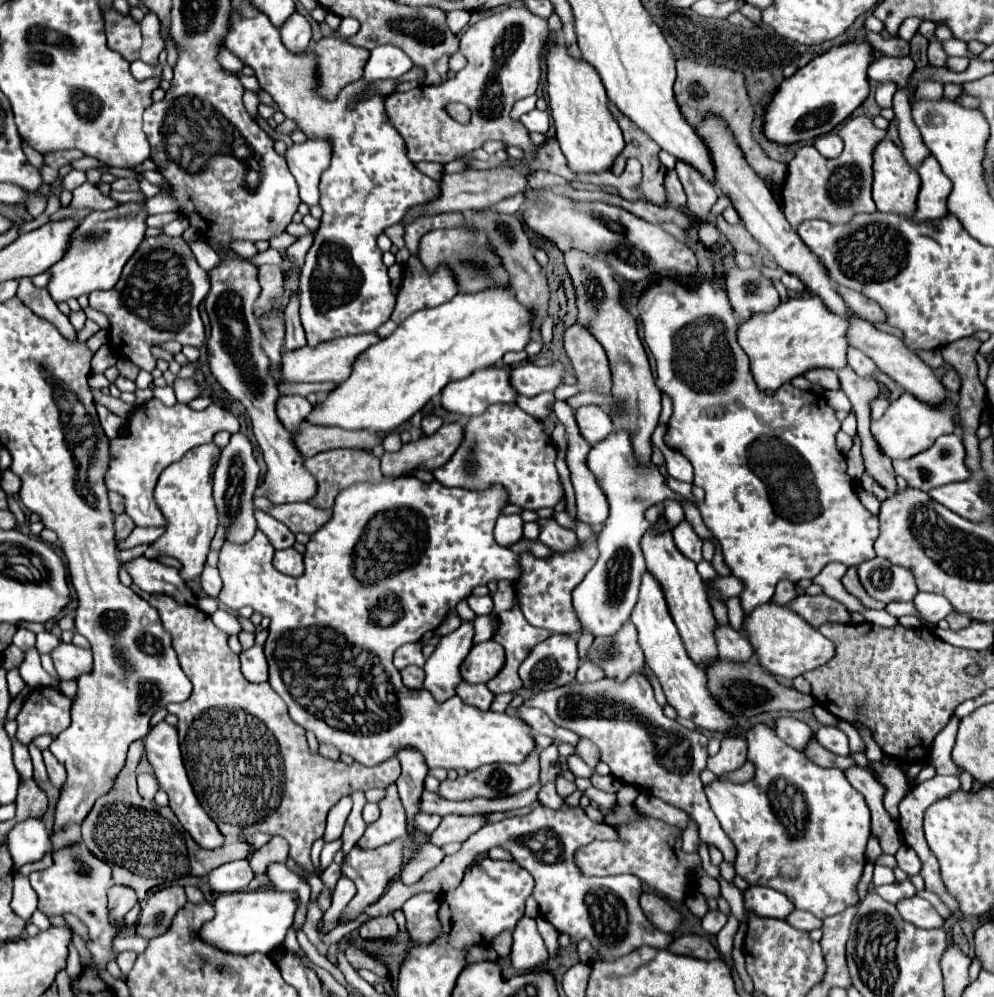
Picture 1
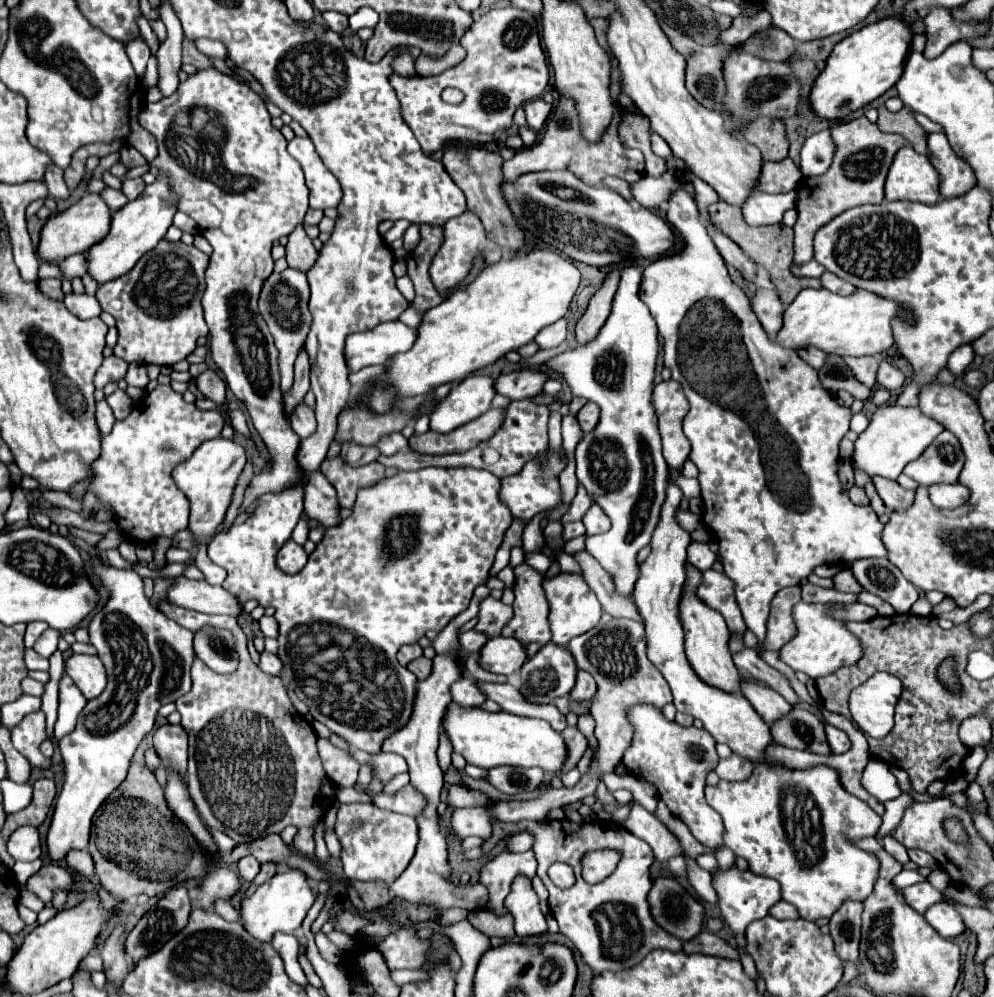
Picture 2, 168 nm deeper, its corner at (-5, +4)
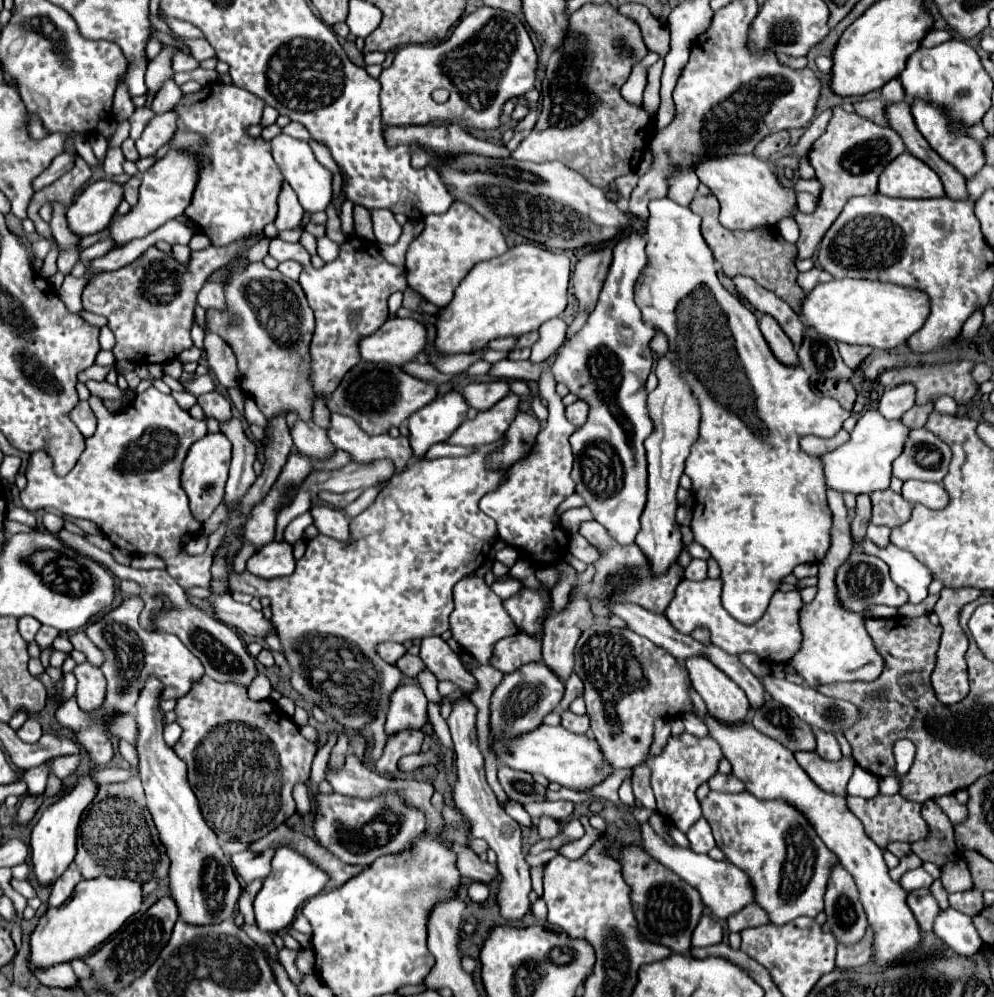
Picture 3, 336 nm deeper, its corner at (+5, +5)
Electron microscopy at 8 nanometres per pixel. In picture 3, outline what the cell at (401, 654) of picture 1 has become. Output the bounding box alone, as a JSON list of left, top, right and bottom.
[376,642,406,664]

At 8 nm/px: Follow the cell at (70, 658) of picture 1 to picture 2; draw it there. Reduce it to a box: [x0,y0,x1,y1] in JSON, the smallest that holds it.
[66,653,106,699]

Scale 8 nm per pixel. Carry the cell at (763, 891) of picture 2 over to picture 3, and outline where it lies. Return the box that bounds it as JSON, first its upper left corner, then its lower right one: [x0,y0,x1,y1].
[640,822,754,920]

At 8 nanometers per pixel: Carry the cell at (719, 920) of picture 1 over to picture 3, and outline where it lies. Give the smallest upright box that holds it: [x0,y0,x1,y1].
[692,916,724,946]

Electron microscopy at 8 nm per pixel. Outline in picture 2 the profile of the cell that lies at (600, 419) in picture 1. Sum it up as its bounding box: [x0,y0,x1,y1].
[578,403,600,433]

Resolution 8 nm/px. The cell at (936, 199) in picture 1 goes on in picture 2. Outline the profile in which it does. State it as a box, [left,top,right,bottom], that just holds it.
[928,135,976,199]

